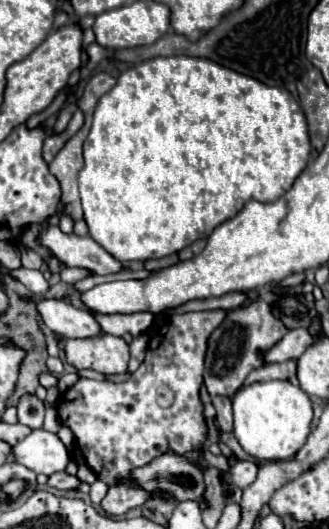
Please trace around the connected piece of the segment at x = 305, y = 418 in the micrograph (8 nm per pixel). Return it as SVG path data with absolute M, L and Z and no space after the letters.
M266 381L242 387L234 395L234 435L242 449L258 461L290 459L306 441L312 425L308 395L290 381Z

